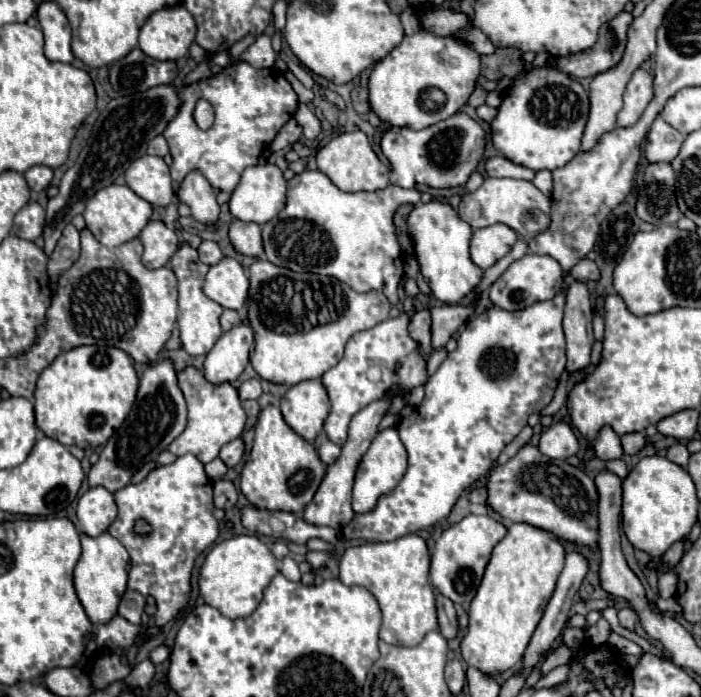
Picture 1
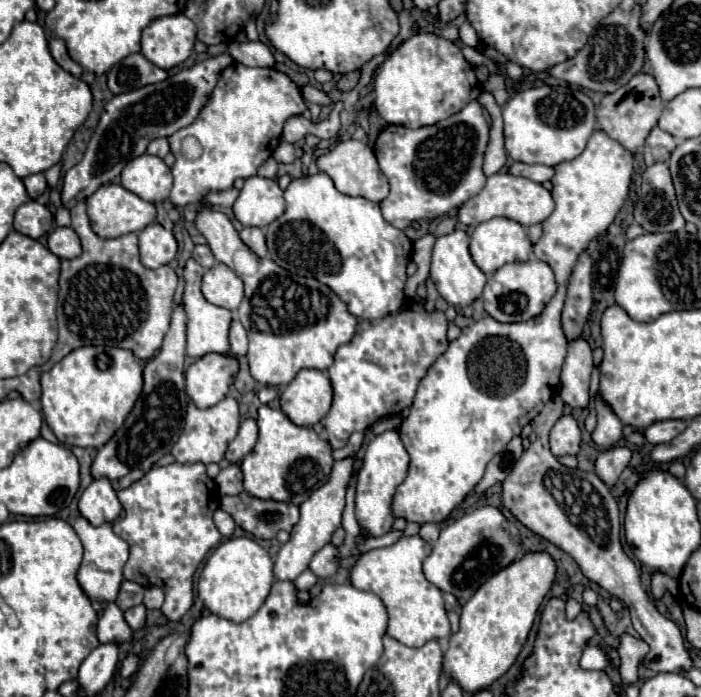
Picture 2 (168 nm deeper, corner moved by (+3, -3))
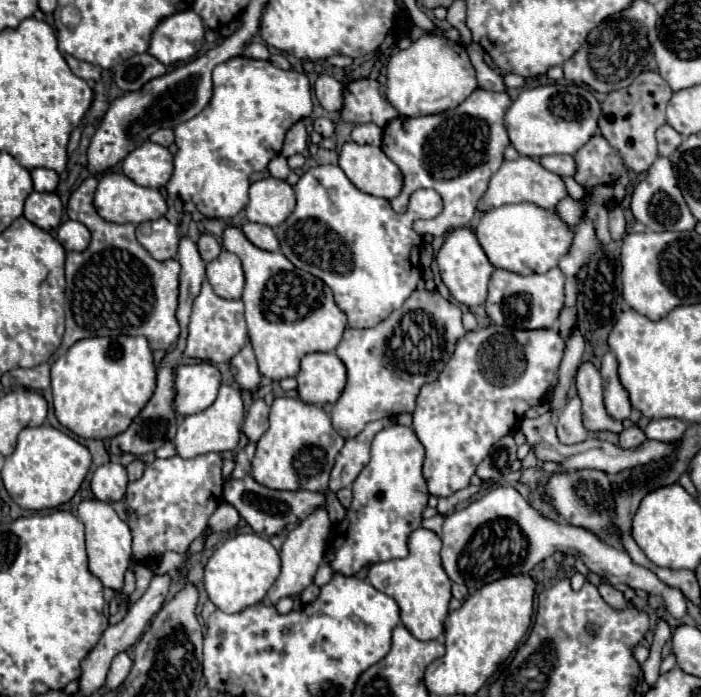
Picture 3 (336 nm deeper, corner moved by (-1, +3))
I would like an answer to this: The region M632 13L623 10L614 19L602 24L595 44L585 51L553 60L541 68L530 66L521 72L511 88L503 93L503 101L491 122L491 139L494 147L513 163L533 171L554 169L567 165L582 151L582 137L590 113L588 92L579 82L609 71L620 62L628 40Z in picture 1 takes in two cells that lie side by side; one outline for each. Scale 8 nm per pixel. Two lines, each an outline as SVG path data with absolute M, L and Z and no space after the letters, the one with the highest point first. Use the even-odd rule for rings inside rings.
M623 10L614 19L602 24L595 44L585 51L556 58L552 62L558 71L575 79L593 78L609 71L620 62L628 40L628 30L633 21L632 13Z
M552 64L541 68L530 66L521 72L511 88L503 93L503 101L498 113L491 122L491 139L494 147L513 163L529 167L533 171L554 169L567 165L579 151L582 151L582 137L590 113L590 98L588 92L578 79L558 71Z

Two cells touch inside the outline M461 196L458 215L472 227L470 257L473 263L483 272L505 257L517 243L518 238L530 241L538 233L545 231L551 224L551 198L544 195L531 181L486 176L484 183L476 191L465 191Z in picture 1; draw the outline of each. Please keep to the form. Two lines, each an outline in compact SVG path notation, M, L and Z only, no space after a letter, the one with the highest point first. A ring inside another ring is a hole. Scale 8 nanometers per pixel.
M486 176L476 191L465 191L461 196L458 215L471 225L472 230L505 223L516 231L518 238L530 241L551 224L551 198L544 195L531 181Z
M505 223L472 230L470 257L473 263L485 272L505 257L517 240L516 231L511 230Z

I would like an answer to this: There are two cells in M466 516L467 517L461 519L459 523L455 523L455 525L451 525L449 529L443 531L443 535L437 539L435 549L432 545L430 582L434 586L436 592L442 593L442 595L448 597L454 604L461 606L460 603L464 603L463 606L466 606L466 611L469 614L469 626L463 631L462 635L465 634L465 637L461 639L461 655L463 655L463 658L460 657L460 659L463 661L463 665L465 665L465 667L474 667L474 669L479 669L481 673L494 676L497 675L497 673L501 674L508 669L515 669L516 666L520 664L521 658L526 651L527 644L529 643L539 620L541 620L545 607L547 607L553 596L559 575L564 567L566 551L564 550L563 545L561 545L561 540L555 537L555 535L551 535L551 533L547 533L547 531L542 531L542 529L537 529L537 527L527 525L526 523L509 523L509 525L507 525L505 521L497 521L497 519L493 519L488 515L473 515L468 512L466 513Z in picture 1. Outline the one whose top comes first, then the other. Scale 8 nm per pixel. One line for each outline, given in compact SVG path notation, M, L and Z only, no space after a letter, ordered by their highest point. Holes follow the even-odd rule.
M466 513L465 519L461 519L459 523L451 525L449 529L443 531L443 535L437 539L437 545L432 545L431 549L431 561L430 561L430 582L434 586L434 590L438 593L442 593L445 597L448 597L454 604L461 606L460 603L464 603L463 606L470 604L479 584L483 580L483 574L485 568L489 564L491 553L493 548L501 542L507 535L508 525L505 521L497 521L488 515L473 515Z
M509 523L507 535L493 548L475 597L466 605L469 626L462 633L460 657L465 667L494 676L520 664L564 567L566 551L561 543L537 527Z

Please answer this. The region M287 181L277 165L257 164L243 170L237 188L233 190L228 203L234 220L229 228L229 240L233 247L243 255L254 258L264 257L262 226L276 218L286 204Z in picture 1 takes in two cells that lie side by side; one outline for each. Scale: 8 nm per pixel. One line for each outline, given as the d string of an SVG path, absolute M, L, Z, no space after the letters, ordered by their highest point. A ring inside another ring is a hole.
M257 164L243 170L237 188L233 190L228 203L234 220L257 223L263 226L267 221L276 218L286 204L287 181L277 165Z
M233 220L229 228L229 240L243 255L254 258L264 257L262 226L257 223Z

